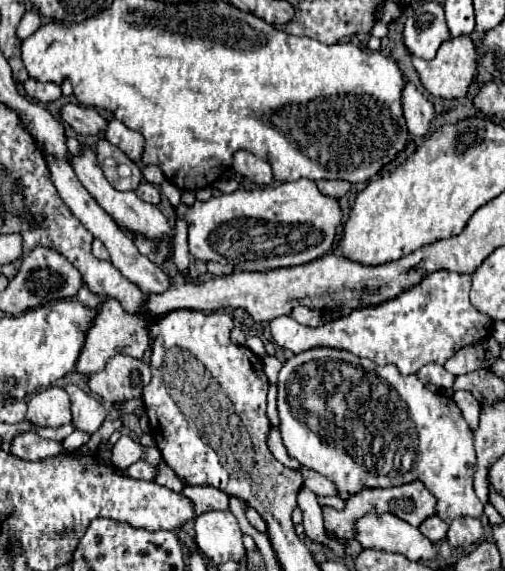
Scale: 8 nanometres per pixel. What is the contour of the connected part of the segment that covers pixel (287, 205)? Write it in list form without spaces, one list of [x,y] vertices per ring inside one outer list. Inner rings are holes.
[[[306,178],[280,186],[236,190],[208,202],[196,200],[190,208],[180,204],[176,214],[188,222],[188,246],[194,258],[222,262],[224,256],[234,270],[242,272],[266,272],[312,262],[334,244],[338,246],[338,228],[342,226],[338,200],[322,194]]]

